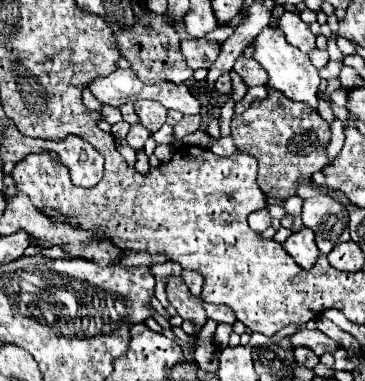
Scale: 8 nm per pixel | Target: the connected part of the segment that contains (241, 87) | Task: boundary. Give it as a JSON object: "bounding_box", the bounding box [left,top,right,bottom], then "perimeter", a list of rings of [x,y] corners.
{"bounding_box":[229,69,248,102],"perimeter":[[[233,69],[229,72],[229,74],[231,76],[233,84],[231,97],[235,102],[239,102],[246,95],[248,88],[246,87],[240,76],[238,76],[238,74],[236,74]]]}

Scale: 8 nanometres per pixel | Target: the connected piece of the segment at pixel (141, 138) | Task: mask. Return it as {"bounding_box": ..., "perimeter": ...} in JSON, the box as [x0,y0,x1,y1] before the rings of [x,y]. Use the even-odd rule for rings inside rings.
{"bounding_box":[126,124,150,150],"perimeter":[[[134,124],[134,126],[130,126],[130,132],[128,132],[126,140],[134,150],[142,150],[148,136],[150,136],[150,132],[142,124]]]}

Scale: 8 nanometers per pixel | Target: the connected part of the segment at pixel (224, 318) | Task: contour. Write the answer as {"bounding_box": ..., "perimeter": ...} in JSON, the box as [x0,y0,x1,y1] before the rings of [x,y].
{"bounding_box":[204,304,236,324],"perimeter":[[[204,304],[204,310],[208,314],[208,318],[216,320],[216,322],[226,322],[226,324],[234,324],[236,316],[232,312],[232,308],[228,306],[212,306],[212,304]]]}

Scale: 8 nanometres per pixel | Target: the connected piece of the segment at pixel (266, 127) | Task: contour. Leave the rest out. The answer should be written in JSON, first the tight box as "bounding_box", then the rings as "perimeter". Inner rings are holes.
{"bounding_box":[232,88,330,200],"perimeter":[[[270,88],[268,100],[256,100],[246,112],[236,114],[232,118],[232,138],[236,142],[236,148],[242,152],[248,152],[258,160],[258,186],[260,190],[276,200],[284,200],[288,196],[294,196],[296,192],[296,182],[302,176],[312,176],[314,172],[320,172],[328,164],[326,156],[326,146],[330,142],[330,124],[316,112],[308,112],[304,104],[296,104],[280,92]]]}

